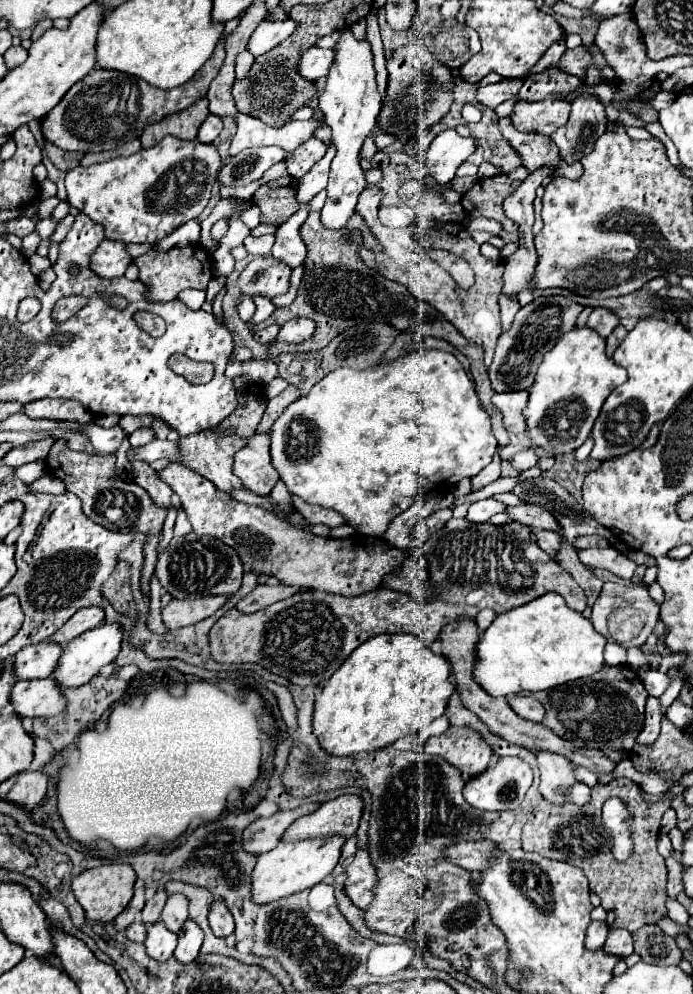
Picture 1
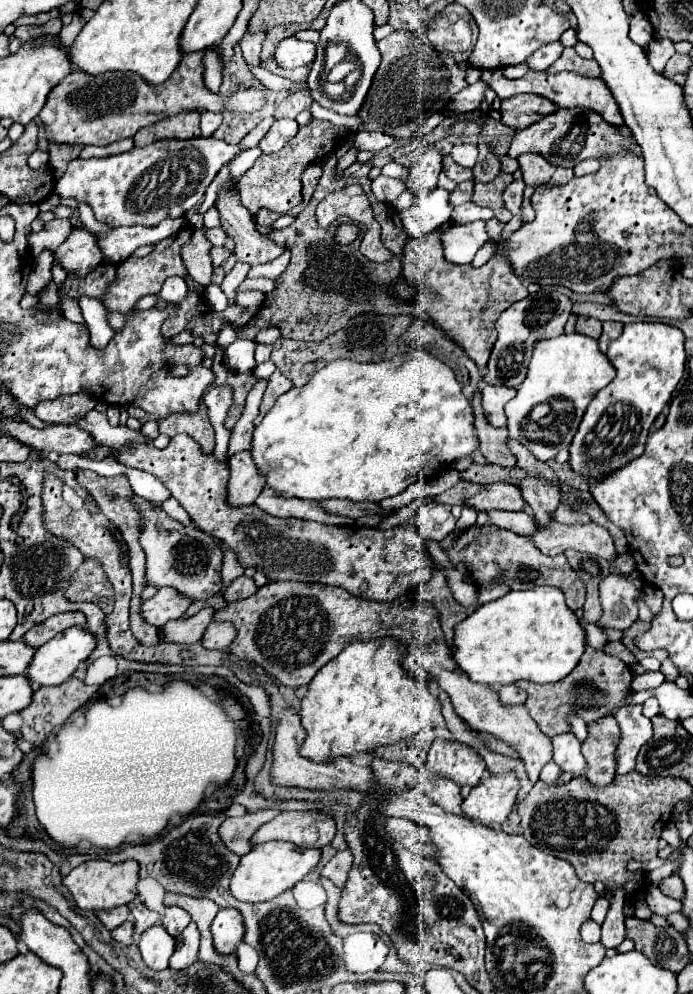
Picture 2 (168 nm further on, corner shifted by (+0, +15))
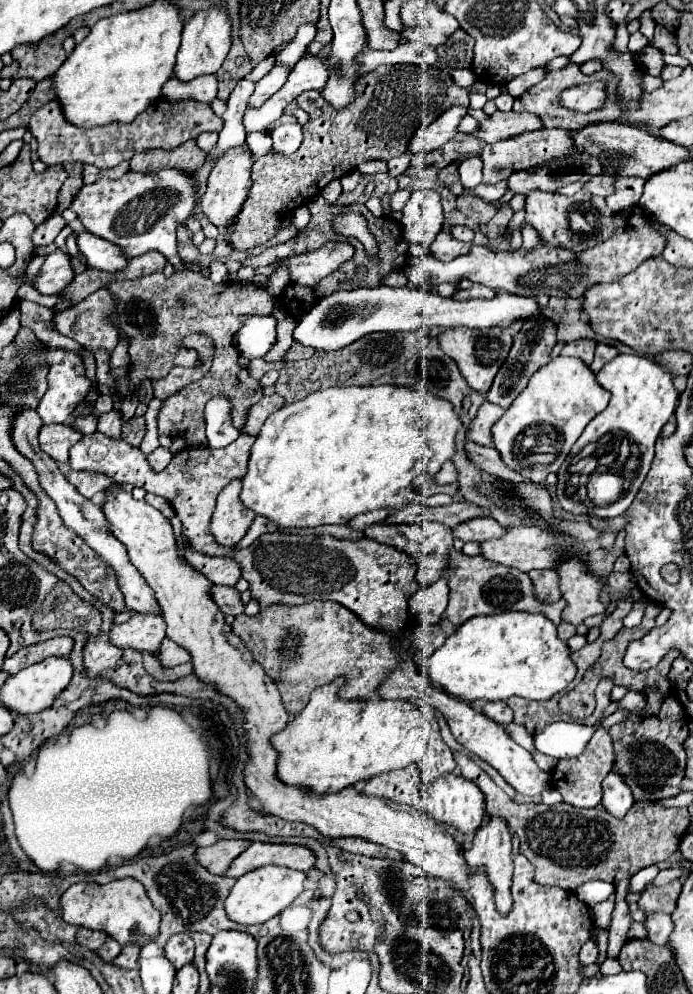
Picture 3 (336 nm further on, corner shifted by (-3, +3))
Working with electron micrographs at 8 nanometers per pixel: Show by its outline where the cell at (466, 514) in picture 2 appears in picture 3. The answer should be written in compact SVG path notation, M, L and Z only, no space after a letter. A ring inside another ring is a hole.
M439 580L425 590L421 588L409 600L409 614L413 618L417 618L419 624L423 624L423 626L439 624L439 620L447 608L447 600L449 600L447 594L449 594L449 588L445 586L445 580Z

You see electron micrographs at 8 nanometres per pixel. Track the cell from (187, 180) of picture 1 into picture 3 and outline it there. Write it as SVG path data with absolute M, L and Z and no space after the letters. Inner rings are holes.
M165 168L153 176L127 172L119 180L101 178L97 184L83 186L77 194L77 200L73 200L71 210L77 214L89 234L119 246L127 260L157 250L177 272L181 272L185 268L177 254L175 230L189 218L195 206L195 190L195 180L191 176L185 180L185 176L173 168Z

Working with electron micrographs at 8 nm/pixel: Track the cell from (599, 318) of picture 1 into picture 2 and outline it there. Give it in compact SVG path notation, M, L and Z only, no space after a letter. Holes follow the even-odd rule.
M580 316L578 322L576 322L576 330L586 334L586 336L600 338L600 334L602 334L602 322L592 318L592 316Z

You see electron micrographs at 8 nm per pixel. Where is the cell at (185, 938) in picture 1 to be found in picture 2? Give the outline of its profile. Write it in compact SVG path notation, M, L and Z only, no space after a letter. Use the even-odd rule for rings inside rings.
M190 922L178 936L176 950L170 958L170 968L176 968L176 970L188 968L198 958L198 942L200 942L200 932L196 924Z

